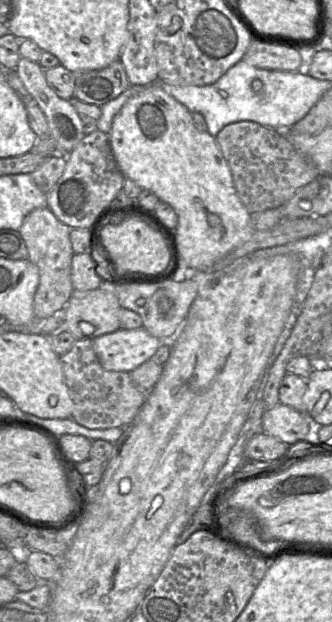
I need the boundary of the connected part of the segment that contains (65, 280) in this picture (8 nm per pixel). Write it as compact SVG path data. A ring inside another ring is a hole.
M44 207L35 209L29 213L18 230L25 241L28 250L28 260L35 264L39 271L39 284L33 300L35 317L46 318L52 316L55 312L63 312L72 296L71 263L74 252L70 242L71 229L76 228L69 228L67 225L59 221L48 207Z

